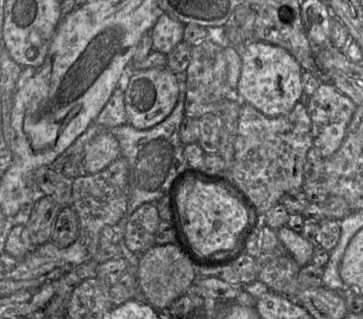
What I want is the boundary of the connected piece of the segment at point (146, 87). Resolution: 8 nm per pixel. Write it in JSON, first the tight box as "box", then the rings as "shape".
{"box":[124,67,179,130],"shape":[[[168,67],[135,71],[124,90],[128,123],[139,130],[149,129],[162,122],[173,110],[179,95],[176,75]]]}

